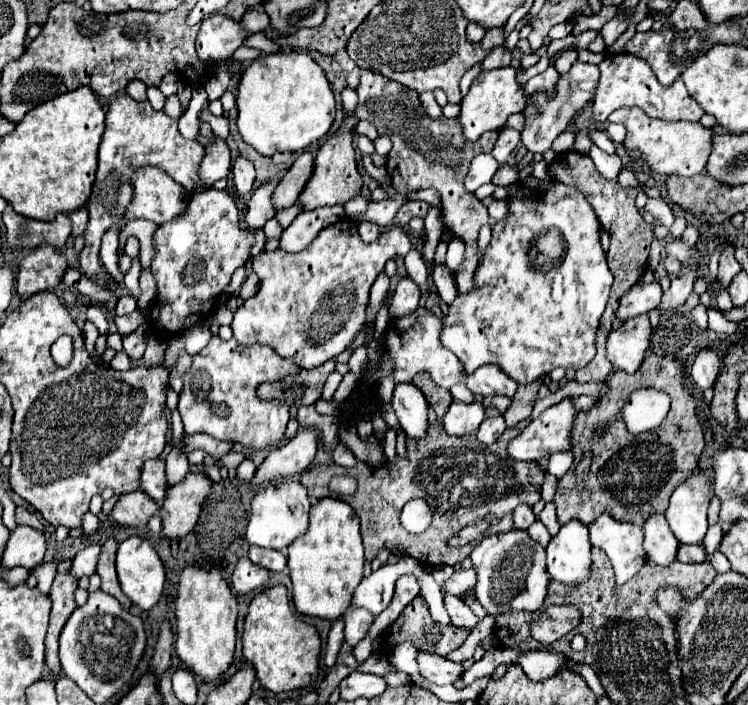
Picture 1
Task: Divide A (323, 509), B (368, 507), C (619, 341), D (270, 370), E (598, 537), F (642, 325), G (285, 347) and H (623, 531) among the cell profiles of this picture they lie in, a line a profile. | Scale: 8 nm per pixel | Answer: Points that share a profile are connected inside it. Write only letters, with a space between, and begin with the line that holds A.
A
B
C F
D
E H
G

